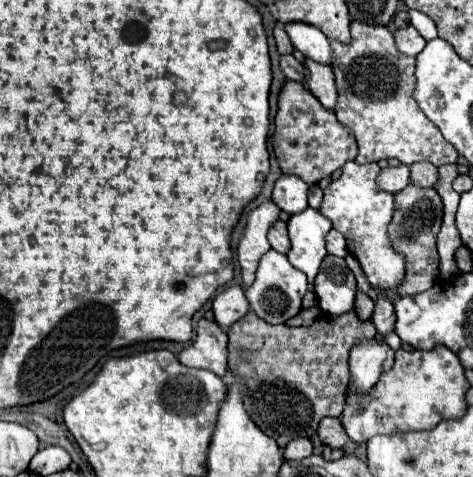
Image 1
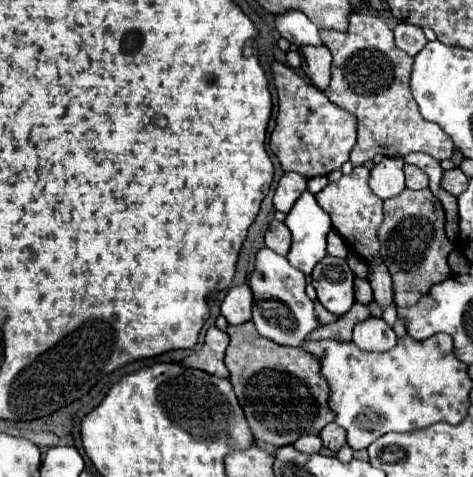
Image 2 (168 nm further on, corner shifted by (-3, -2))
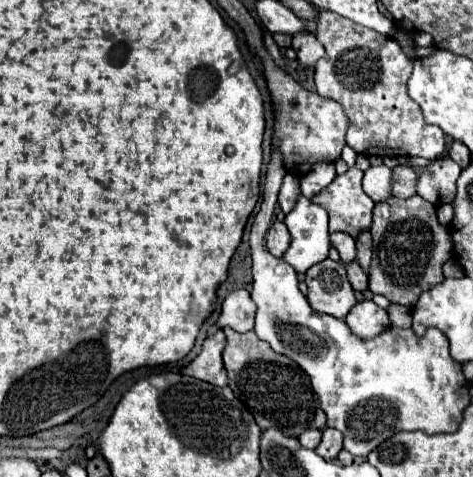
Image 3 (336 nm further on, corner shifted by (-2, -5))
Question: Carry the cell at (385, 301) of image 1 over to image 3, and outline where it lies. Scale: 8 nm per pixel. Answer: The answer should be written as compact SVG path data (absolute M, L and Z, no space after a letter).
M361 231L359 237L355 239L357 245L357 261L363 267L363 271L369 271L369 261L371 261L371 233Z

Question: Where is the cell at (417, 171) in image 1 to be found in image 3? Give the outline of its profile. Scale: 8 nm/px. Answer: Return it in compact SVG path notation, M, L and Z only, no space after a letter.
M397 165L393 169L393 179L391 179L393 197L407 199L407 197L415 195L415 181L417 181L415 169L411 169L407 165Z

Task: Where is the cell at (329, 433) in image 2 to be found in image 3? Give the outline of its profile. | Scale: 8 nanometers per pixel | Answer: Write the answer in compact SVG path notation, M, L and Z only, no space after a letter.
M325 429L323 431L323 439L321 443L317 445L317 453L323 457L323 459L335 459L339 455L339 451L343 449L343 435L337 431L337 429Z

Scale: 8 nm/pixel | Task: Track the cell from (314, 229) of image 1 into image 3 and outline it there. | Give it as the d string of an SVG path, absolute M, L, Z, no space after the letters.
M299 195L293 211L285 217L285 225L291 233L291 245L283 253L283 261L287 261L297 273L305 273L309 267L327 259L327 211L321 205Z

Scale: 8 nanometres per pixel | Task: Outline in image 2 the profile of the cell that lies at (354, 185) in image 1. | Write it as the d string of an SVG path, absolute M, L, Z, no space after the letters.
M358 166L352 170L352 174L342 176L338 182L330 182L322 192L316 194L316 202L324 212L330 214L334 230L344 238L348 250L362 258L364 262L372 262L380 258L380 240L378 230L382 226L382 200L370 190L368 186L370 170L364 166Z

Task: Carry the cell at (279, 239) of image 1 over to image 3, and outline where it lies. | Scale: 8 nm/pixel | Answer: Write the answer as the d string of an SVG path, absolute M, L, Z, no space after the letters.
M275 221L269 231L267 231L267 249L273 257L281 257L285 253L285 249L289 247L291 237L287 227L281 221Z

